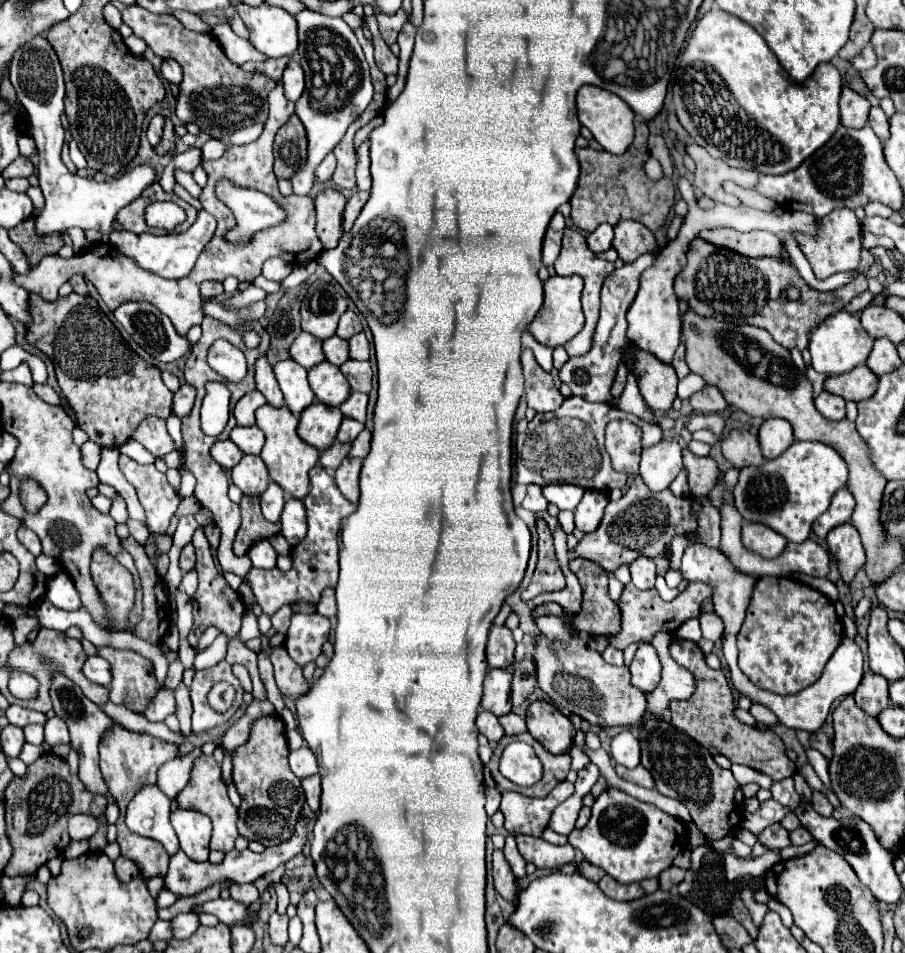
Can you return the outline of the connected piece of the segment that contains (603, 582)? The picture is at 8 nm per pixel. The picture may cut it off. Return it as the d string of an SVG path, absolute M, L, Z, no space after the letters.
M584 558L570 560L570 570L578 576L584 590L582 612L576 614L574 628L578 632L590 632L592 636L614 636L620 626L620 608L612 604L612 600L608 600L608 574L596 562Z

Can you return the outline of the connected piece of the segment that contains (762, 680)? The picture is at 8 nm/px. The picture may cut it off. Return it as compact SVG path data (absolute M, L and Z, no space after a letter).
M764 576L756 582L746 620L738 632L738 666L762 690L796 694L822 676L840 640L842 622L824 594L792 578Z

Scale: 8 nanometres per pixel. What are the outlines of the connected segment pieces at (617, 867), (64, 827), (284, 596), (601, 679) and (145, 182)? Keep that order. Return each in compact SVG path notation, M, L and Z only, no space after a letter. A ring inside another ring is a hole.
M608 788L596 798L588 824L582 830L574 830L568 842L580 850L590 864L604 868L606 874L620 884L632 884L644 878L656 878L664 868L672 866L678 852L686 848L686 832L684 826L678 824L678 818L622 790Z
M42 754L34 764L28 766L28 776L24 780L14 778L4 794L8 804L6 826L8 838L12 840L12 860L4 868L6 876L32 876L42 864L60 856L70 842L68 820L74 814L98 816L106 810L106 800L102 796L92 796L78 776L70 776L66 760L54 754Z
M320 464L314 466L310 472L310 494L304 498L304 506L308 516L308 534L298 546L292 548L292 570L260 570L252 566L244 576L244 582L252 588L256 602L268 616L272 616L284 604L292 604L298 600L316 604L322 590L336 588L338 582L338 532L342 520L350 516L356 506L344 500L344 496L334 484L334 478L324 468L320 468Z
M516 590L512 596L506 598L510 608L520 618L520 630L524 634L530 634L534 642L534 654L532 660L536 664L536 684L550 696L550 700L572 712L578 714L582 720L598 726L626 726L626 724L640 724L642 714L646 710L646 696L636 692L632 688L628 676L628 670L622 670L618 666L606 664L604 658L598 652L592 652L586 644L580 642L578 634L574 632L570 642L554 642L548 640L536 626L536 622L530 616L530 610L534 608L534 602L522 602L520 590Z
M44 34L34 36L28 44L20 46L14 52L10 62L10 82L16 90L20 104L28 112L28 120L32 126L32 138L38 146L38 178L40 188L44 192L46 204L36 216L36 230L40 234L64 232L72 226L82 230L96 230L100 234L112 232L112 220L118 210L134 202L142 196L142 192L156 182L156 170L152 166L136 166L114 180L86 180L78 174L70 174L68 168L60 160L60 150L64 146L64 128L60 124L60 116L64 114L64 80L58 56ZM88 198L96 198L96 204L88 204Z

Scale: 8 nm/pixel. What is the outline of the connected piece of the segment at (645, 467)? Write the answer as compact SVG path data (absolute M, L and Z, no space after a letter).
M662 438L650 448L642 448L640 476L652 488L660 492L668 488L682 468L682 448L676 438Z

